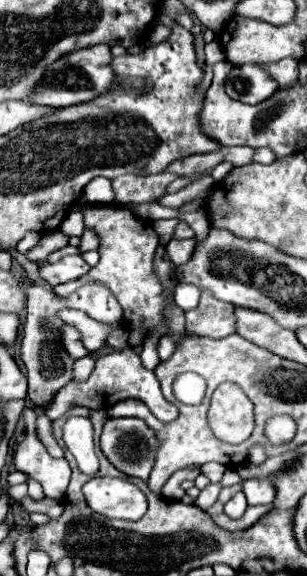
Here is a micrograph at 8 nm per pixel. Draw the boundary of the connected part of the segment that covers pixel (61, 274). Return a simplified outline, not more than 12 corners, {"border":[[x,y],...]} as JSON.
{"border":[[80,257],[40,263],[40,275],[56,287],[90,271]]}

